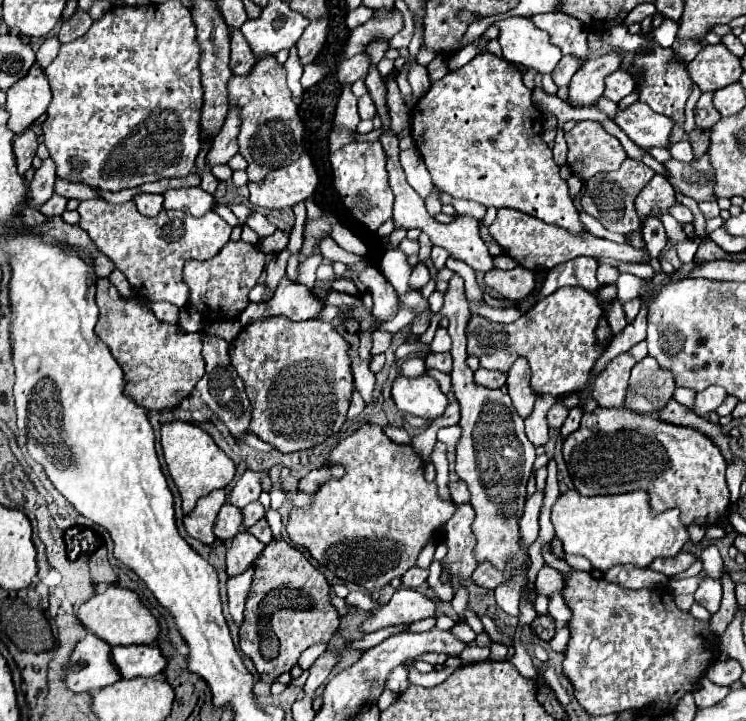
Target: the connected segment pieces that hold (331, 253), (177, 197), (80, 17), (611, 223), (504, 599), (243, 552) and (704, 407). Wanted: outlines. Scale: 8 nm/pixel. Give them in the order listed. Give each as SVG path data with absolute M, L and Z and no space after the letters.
M331 237L324 238L320 242L319 251L323 257L332 262L342 262L345 265L357 264L363 261L361 256L349 253L343 248L340 248Z
M178 188L164 194L166 210L182 210L192 216L204 216L208 210L212 210L212 206L214 198L202 188Z
M76 10L76 14L74 14L68 22L62 22L62 28L60 28L60 32L58 32L60 44L72 42L72 40L84 36L90 26L92 26L92 18L90 18L86 12Z
M626 158L622 162L620 170L610 172L610 174L596 174L594 178L590 178L590 182L584 184L582 208L586 214L594 216L606 230L620 232L620 234L632 234L642 226L642 222L636 214L636 208L634 208L634 200L636 200L638 192L650 182L652 176L654 176L654 170L648 168L644 162Z
M516 580L516 582L510 582L510 584L502 584L494 590L494 596L496 596L496 602L502 610L506 610L508 614L514 614L518 616L518 600L520 600L520 590L522 590L522 584Z
M240 532L232 538L232 546L226 552L226 574L228 576L238 576L242 574L248 566L254 564L258 554L262 552L264 544L258 542L250 532Z
M710 386L710 388L706 388L704 392L698 392L694 412L696 412L698 416L704 416L704 414L716 410L716 408L726 400L726 396L728 396L728 392L722 390L722 386Z

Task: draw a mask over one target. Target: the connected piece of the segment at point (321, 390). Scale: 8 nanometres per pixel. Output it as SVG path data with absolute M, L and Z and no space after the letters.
M270 316L270 318L264 318L264 320L258 320L258 322L252 322L248 326L242 328L242 332L238 334L238 338L234 338L234 342L230 344L230 360L232 360L232 366L236 368L238 376L242 378L244 382L244 390L248 394L248 398L252 396L252 406L250 406L250 426L248 426L248 432L252 432L254 436L258 436L260 440L268 442L270 446L274 446L278 452L298 452L298 450L306 450L306 448L312 448L324 440L328 440L332 434L336 434L340 430L340 426L344 424L346 420L346 410L348 410L348 404L350 404L350 396L352 396L352 384L354 384L354 378L352 378L352 370L350 370L350 344L328 324L328 322L320 322L320 320L306 320L306 322L294 322L286 316Z

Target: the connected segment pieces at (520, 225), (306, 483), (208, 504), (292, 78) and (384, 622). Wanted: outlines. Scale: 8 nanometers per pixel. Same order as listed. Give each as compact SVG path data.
M500 208L498 216L494 220L494 224L488 228L490 236L504 248L504 252L514 258L520 266L534 270L534 272L546 272L562 262L574 260L578 256L610 256L616 260L624 260L624 262L632 262L632 264L642 264L646 262L646 248L634 248L630 244L614 244L602 238L596 238L592 234L588 234L586 238L574 238L574 234L570 234L568 230L562 230L560 226L550 226L534 216L522 214L520 210L510 210L510 208Z
M332 466L332 468L316 468L316 470L310 470L304 478L300 478L298 482L298 490L302 492L316 492L320 482L326 482L326 478L330 478L330 474L334 476L340 476L342 474L342 466Z
M216 490L216 492L210 492L206 498L200 498L196 508L192 510L192 514L186 514L184 516L184 526L186 526L186 532L200 540L202 544L212 544L216 538L212 534L212 528L214 528L214 520L222 508L226 500L226 492L224 490Z
M296 46L290 48L290 56L288 56L284 68L286 68L286 72L288 72L288 88L290 88L290 92L294 94L296 100L302 100L302 94L304 94L304 88L300 86L302 64L300 64L300 58L298 58L298 50L296 50Z
M398 588L392 600L378 610L370 612L370 616L358 626L360 632L376 632L380 628L410 624L422 618L430 618L436 614L436 604L410 588Z

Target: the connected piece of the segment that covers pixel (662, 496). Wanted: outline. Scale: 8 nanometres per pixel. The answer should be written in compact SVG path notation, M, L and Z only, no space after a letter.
M596 408L594 412L584 414L580 428L564 440L562 454L574 488L582 496L624 494L646 488L650 492L650 506L654 512L678 508L680 518L686 526L714 526L730 508L730 492L724 478L728 464L722 458L720 450L710 442L710 438L702 436L698 430L666 424L656 416L634 414L626 408Z

